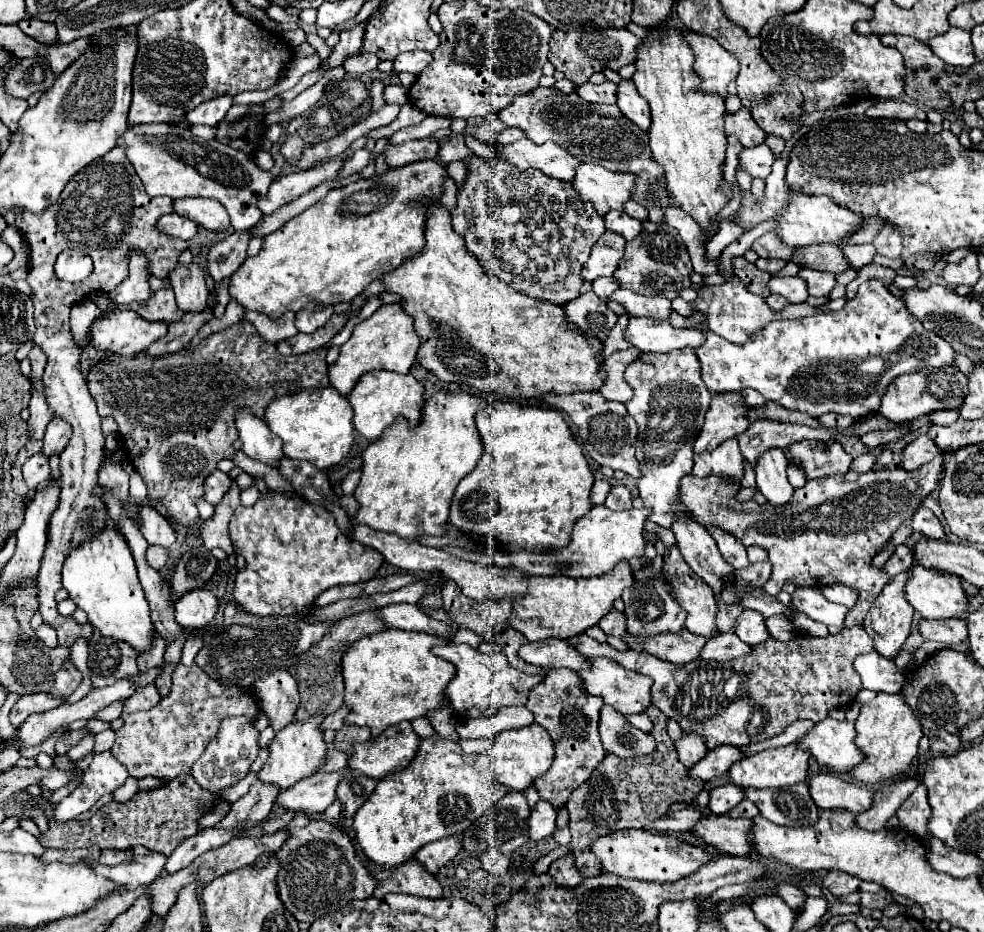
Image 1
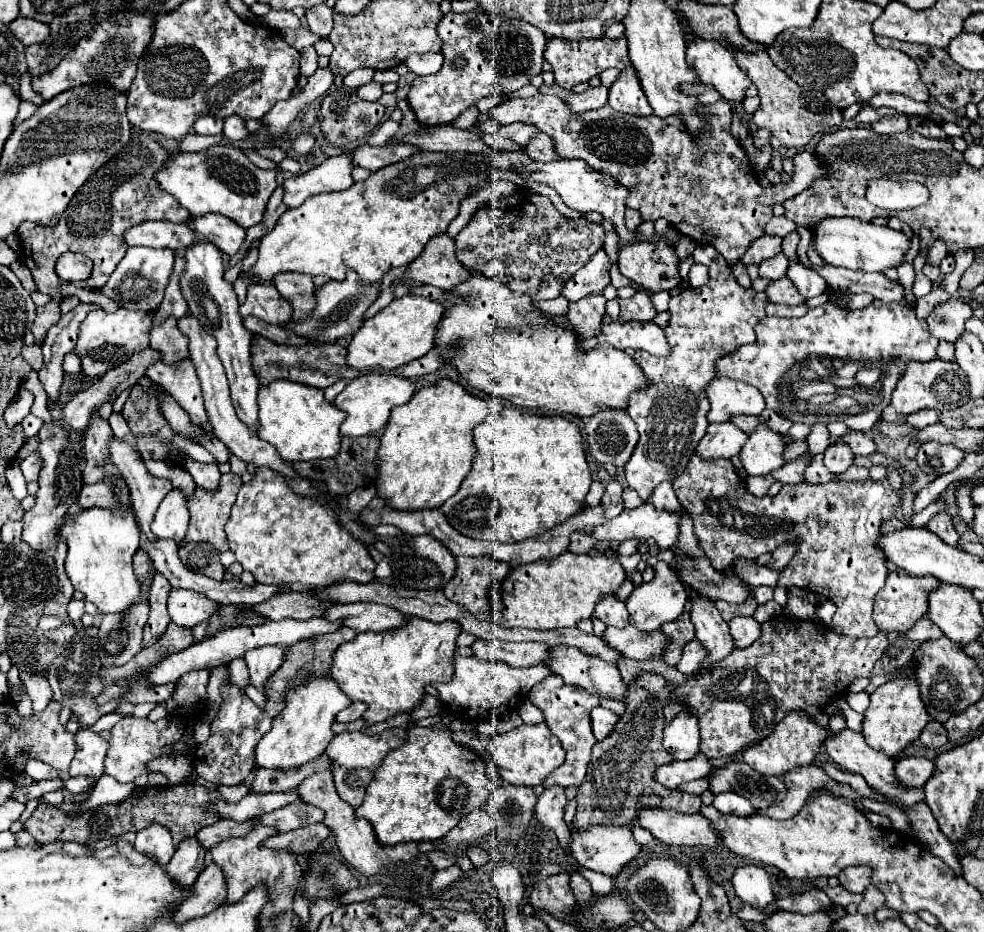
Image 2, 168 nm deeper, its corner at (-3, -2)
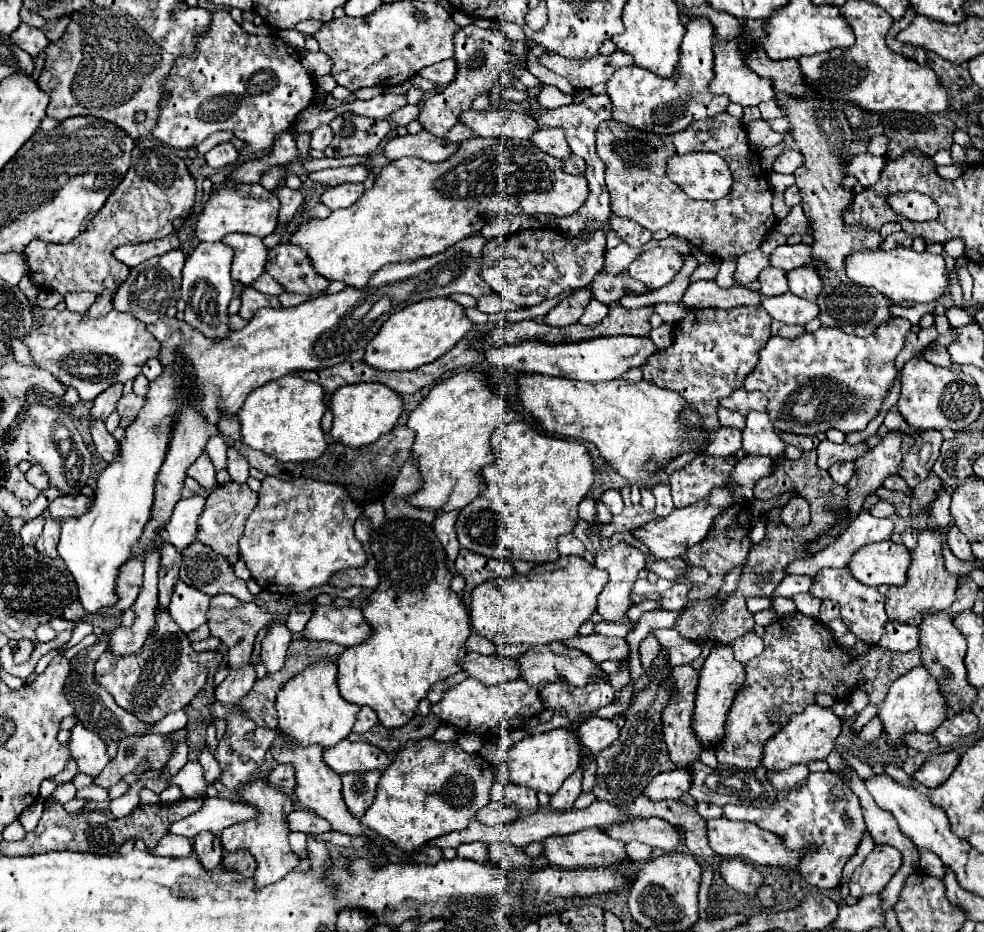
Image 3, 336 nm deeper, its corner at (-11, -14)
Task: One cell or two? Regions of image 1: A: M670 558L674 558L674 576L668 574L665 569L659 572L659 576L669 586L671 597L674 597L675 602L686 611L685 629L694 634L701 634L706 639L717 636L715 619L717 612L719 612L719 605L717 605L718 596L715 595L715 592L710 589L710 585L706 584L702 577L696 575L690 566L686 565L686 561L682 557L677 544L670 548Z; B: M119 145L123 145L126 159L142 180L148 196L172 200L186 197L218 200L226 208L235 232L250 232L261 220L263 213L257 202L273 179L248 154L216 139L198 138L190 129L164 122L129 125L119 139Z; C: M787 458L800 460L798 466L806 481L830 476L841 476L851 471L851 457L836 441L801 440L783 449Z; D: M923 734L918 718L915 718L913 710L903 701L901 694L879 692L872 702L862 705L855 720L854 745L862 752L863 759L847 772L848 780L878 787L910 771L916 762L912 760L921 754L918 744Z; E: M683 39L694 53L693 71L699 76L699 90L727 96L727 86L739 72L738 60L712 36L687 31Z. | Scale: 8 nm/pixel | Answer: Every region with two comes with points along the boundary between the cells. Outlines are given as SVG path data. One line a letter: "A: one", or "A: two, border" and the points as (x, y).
A: one
B: one
C: one
D: one
E: one

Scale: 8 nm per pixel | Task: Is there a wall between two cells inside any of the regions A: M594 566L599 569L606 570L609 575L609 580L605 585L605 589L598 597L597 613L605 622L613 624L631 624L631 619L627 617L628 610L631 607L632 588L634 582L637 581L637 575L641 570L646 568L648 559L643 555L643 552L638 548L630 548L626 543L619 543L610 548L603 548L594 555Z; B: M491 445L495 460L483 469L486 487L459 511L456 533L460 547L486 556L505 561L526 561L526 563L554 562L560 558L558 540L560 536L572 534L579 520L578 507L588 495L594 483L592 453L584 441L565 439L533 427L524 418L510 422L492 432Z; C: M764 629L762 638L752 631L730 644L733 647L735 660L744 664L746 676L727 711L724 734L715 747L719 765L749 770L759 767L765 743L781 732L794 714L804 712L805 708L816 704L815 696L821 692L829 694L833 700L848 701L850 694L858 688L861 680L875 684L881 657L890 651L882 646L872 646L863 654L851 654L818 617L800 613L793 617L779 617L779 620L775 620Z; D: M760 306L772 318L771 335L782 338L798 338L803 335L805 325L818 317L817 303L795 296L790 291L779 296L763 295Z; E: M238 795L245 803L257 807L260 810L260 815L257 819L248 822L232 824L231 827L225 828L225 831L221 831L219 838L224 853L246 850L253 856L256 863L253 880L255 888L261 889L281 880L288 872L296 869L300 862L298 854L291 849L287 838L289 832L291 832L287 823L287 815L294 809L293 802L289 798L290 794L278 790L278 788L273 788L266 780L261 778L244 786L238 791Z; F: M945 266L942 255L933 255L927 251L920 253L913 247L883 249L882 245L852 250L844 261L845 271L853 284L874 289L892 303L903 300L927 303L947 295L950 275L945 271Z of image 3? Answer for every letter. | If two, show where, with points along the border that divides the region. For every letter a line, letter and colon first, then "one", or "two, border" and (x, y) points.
A: one
B: one
C: two, border (762, 638), (762, 652), (749, 659), (744, 665)
D: two, border (772, 320), (776, 319), (789, 324), (800, 324), (803, 327)
E: one
F: one

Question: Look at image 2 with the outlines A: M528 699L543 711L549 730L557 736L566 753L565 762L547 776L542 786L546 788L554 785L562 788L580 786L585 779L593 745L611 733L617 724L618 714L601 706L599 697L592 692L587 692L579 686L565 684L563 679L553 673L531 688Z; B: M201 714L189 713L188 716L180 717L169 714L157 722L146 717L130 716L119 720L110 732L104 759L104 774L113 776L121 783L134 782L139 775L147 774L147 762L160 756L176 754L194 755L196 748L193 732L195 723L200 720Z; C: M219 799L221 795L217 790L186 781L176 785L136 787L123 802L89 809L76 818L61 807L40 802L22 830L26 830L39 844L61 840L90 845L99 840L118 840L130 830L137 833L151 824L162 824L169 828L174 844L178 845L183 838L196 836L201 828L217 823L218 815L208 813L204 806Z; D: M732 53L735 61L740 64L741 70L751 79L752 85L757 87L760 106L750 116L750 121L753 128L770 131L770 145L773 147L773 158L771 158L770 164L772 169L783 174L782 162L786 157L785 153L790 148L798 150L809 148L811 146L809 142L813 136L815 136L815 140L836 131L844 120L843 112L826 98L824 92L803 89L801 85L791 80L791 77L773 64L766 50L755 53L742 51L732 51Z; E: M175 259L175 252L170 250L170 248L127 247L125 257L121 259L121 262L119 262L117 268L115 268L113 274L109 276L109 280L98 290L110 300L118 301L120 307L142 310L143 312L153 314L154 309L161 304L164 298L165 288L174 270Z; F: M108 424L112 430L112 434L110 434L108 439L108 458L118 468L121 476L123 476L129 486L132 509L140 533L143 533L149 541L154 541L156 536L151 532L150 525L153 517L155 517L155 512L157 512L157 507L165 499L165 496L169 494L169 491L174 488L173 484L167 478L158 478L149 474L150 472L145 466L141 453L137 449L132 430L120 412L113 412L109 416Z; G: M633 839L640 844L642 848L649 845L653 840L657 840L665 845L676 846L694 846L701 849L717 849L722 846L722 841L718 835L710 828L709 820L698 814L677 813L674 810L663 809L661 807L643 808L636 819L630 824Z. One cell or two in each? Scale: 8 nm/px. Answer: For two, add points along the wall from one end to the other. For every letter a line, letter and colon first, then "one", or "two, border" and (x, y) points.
A: two, border (599, 705), (596, 705), (589, 713), (590, 730), (597, 741)
B: one
C: one
D: one
E: one
F: two, border (112, 434), (128, 441), (136, 449)
G: two, border (632, 829), (635, 826), (644, 827), (656, 839)

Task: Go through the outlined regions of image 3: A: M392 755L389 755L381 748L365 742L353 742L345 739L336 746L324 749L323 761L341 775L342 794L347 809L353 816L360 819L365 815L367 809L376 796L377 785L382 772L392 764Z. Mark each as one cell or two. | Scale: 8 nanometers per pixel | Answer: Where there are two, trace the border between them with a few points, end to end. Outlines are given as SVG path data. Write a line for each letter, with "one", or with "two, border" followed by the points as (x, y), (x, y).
A: two, border (381, 772), (375, 769), (347, 772), (341, 775)

